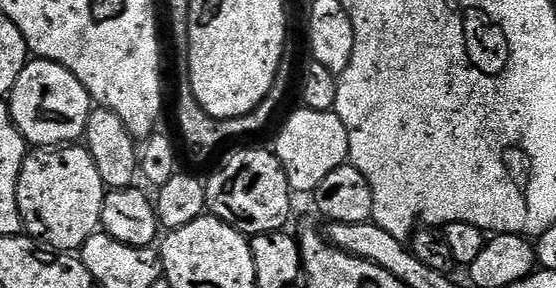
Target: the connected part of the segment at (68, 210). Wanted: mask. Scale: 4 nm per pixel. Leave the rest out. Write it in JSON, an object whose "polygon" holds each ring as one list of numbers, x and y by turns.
{"polygon":[[79,143,62,147,35,147,23,161,17,183,17,207,21,211,23,227,28,237,55,251,79,251,83,244,100,228,101,207,109,190,93,163,93,155]]}

